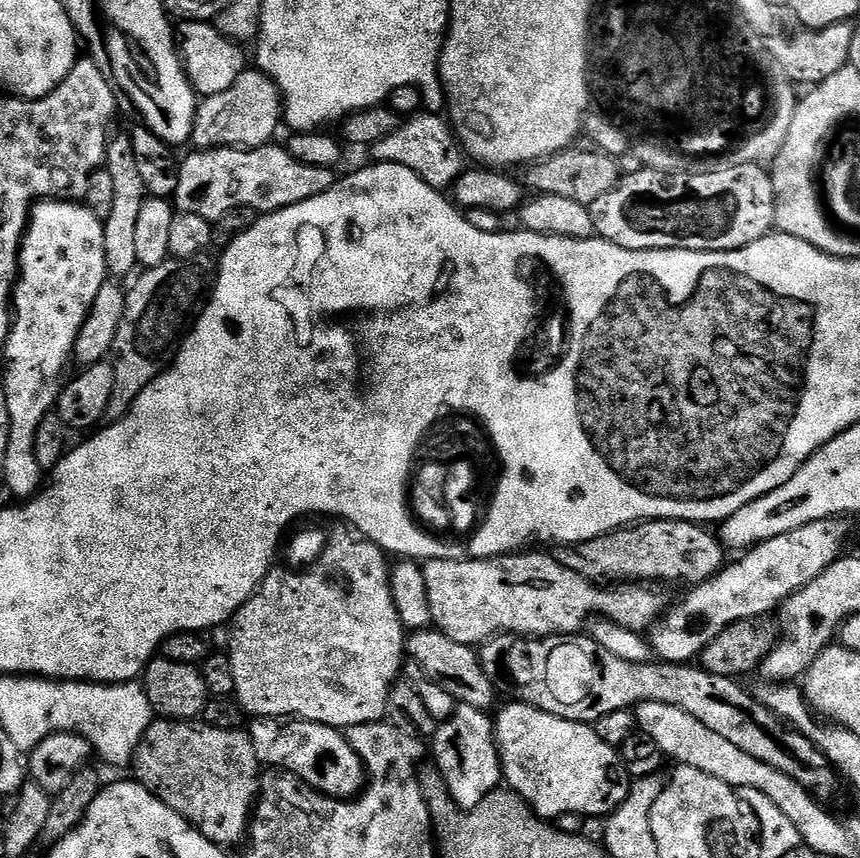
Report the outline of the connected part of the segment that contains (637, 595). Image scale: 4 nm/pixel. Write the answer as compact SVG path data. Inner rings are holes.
M528 552L525 556L492 556L489 560L485 558L463 558L456 560L449 558L446 560L429 560L423 565L424 578L426 580L426 590L428 591L428 601L435 627L440 632L449 636L454 642L471 646L479 646L486 640L491 640L493 636L500 634L511 634L525 638L547 638L550 636L575 636L581 631L584 623L587 625L593 618L603 618L605 621L612 621L618 627L624 627L628 631L644 634L649 631L660 620L662 609L660 610L660 600L651 592L648 586L601 586L599 583L592 583L584 577L580 577L574 570L567 569L559 564L557 557L543 556L540 552Z

